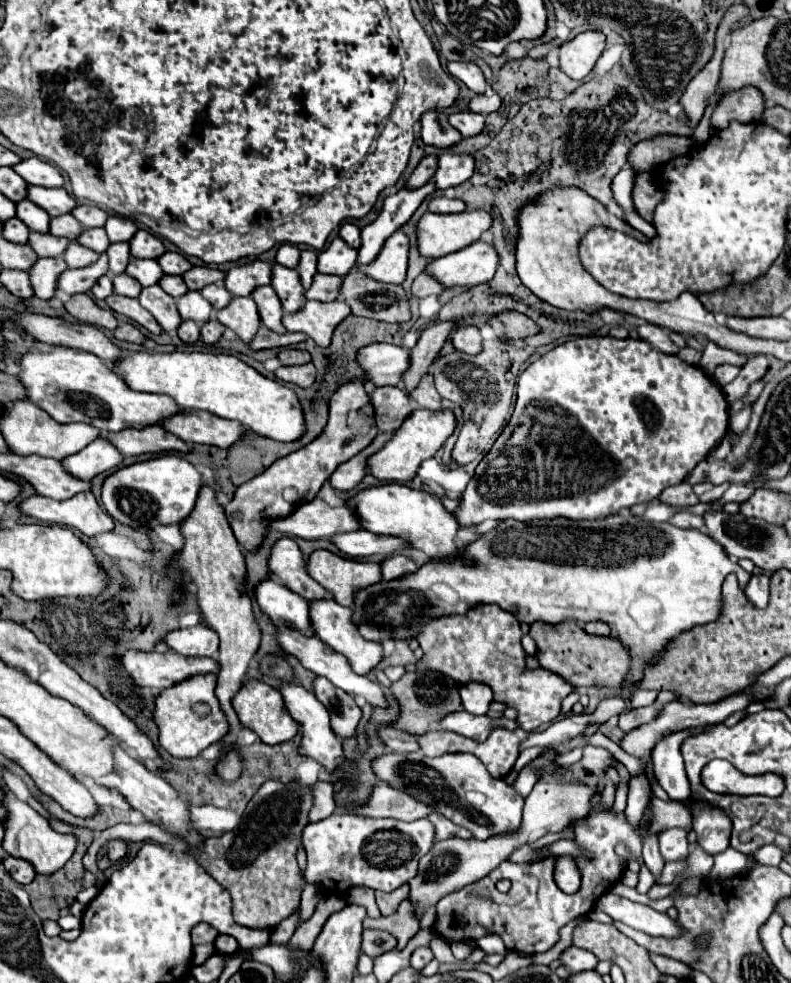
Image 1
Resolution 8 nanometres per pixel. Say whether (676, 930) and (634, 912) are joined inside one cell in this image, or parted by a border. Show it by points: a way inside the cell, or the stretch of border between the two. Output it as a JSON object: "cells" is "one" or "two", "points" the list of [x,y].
{"cells":"one","points":[[655,922]]}

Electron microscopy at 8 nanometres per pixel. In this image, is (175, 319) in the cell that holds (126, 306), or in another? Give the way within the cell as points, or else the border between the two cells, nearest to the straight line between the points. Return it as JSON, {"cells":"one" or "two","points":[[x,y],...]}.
{"cells":"two","points":[[138,299],[141,303],[141,306],[143,306],[143,308],[146,308],[154,316],[154,319],[157,320],[159,326],[161,326],[162,331]]}

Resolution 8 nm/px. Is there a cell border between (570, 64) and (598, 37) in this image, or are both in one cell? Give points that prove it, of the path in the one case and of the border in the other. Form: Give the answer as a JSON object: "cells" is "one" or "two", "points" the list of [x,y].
{"cells":"one","points":[[582,53]]}

